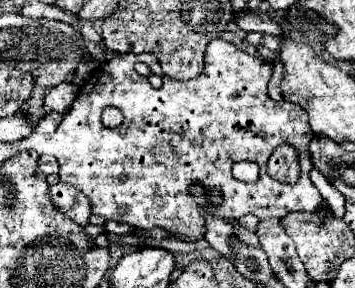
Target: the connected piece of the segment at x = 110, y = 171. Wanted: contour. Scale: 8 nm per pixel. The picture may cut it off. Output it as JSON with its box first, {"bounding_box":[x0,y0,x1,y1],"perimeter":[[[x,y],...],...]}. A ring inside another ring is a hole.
{"bounding_box":[50,40,322,242],"perimeter":[[[224,40],[208,42],[202,72],[194,80],[186,82],[164,76],[158,58],[152,52],[116,56],[94,70],[94,74],[80,88],[70,110],[64,114],[58,130],[50,134],[50,154],[58,158],[60,180],[80,188],[92,200],[92,212],[104,216],[106,220],[126,222],[140,230],[160,226],[174,232],[178,238],[192,242],[204,236],[204,212],[210,212],[218,218],[242,218],[246,214],[254,214],[258,218],[284,218],[288,212],[296,210],[314,212],[322,200],[320,192],[308,176],[312,170],[308,142],[314,134],[308,128],[308,116],[304,116],[302,108],[296,108],[296,104],[288,104],[288,100],[274,102],[268,96],[270,76],[272,64],[260,62],[258,58],[244,54]],[[136,62],[148,64],[150,70],[164,80],[162,88],[152,88],[150,82],[134,70]],[[108,106],[114,106],[124,114],[124,122],[118,128],[106,128],[102,124],[100,116],[102,110]],[[280,144],[292,144],[298,152],[300,166],[308,166],[308,172],[300,172],[296,184],[282,184],[270,178],[266,172],[266,162],[272,150]],[[242,160],[256,162],[260,166],[258,182],[246,184],[232,176],[232,164]],[[192,182],[198,182],[206,192],[212,188],[220,188],[224,202],[220,206],[212,206],[210,202],[206,202],[206,206],[200,208],[188,190]]]}

